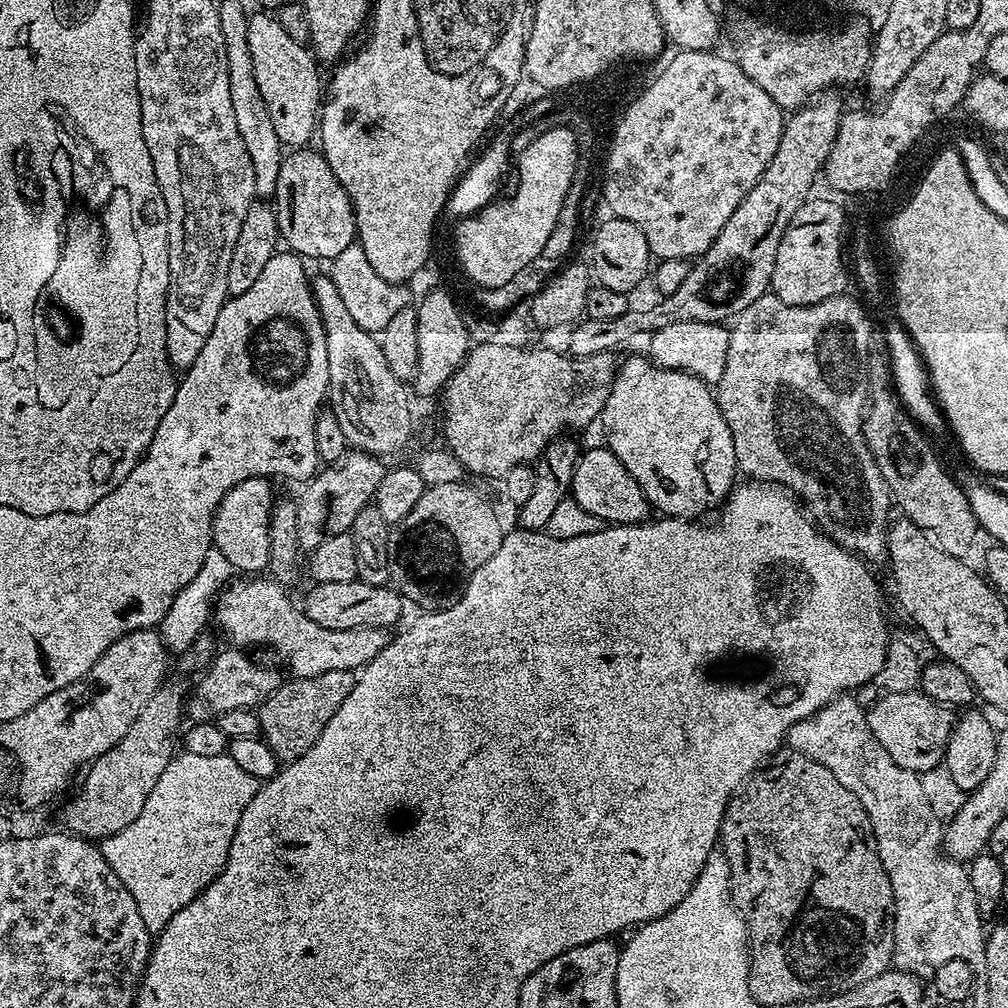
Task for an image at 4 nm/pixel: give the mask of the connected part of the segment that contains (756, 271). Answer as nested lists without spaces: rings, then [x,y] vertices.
[[[821,93],[815,100],[789,115],[778,150],[762,178],[751,188],[750,194],[742,198],[738,210],[730,214],[718,238],[714,238],[703,256],[691,265],[686,278],[682,278],[682,286],[678,286],[674,294],[663,297],[659,301],[661,304],[653,308],[640,308],[637,312],[636,309],[629,310],[626,314],[618,314],[618,318],[581,319],[567,333],[567,351],[577,357],[620,350],[623,344],[630,343],[635,336],[643,332],[657,332],[662,330],[662,326],[670,326],[670,322],[718,324],[727,321],[727,316],[728,319],[734,318],[746,310],[750,302],[764,296],[771,287],[778,242],[790,219],[809,197],[812,182],[816,174],[821,173],[837,138],[844,106],[836,94]]]

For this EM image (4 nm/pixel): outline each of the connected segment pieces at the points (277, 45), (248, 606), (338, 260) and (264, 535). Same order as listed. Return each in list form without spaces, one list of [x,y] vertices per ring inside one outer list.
[[[260,10],[260,13],[249,15],[248,29],[246,30],[246,42],[250,46],[250,59],[254,62],[254,79],[258,82],[258,90],[262,90],[262,102],[266,102],[266,111],[270,113],[270,119],[274,125],[274,131],[278,134],[281,144],[289,149],[296,150],[301,146],[309,143],[308,139],[315,137],[318,132],[318,117],[322,111],[322,80],[320,84],[320,72],[317,61],[314,59],[313,53],[309,51],[305,45],[294,42],[294,38],[290,38],[290,34],[286,34],[286,30],[282,30],[279,19],[275,15],[269,14],[267,11]]]
[[[236,578],[214,601],[214,624],[228,632],[233,645],[252,650],[255,644],[273,648],[288,663],[293,677],[314,678],[330,670],[355,673],[363,670],[390,639],[386,628],[355,628],[354,630],[326,630],[318,622],[310,622],[303,607],[292,605],[285,589],[271,578]]]
[[[358,242],[346,246],[342,253],[336,255],[329,263],[328,268],[330,268],[328,275],[337,287],[338,294],[341,295],[342,302],[350,313],[350,318],[353,318],[354,322],[367,332],[378,334],[391,318],[413,303],[414,297],[409,285],[386,283],[374,271],[374,266],[368,261],[366,252]]]
[[[262,476],[238,482],[222,498],[212,519],[212,547],[221,552],[226,562],[240,574],[260,574],[268,567],[270,558],[270,518],[274,495],[267,479]]]

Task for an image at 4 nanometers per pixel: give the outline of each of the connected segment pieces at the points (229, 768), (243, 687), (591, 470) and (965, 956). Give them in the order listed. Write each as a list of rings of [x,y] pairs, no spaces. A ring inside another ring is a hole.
[[[227,754],[205,760],[183,759],[177,759],[174,770],[158,778],[142,814],[130,826],[98,844],[110,862],[110,870],[118,874],[122,886],[130,890],[130,898],[138,902],[138,914],[153,934],[160,933],[178,910],[194,902],[224,869],[238,818],[250,806],[258,787],[256,779]]]
[[[228,646],[225,652],[217,651],[213,655],[207,667],[199,673],[201,674],[200,681],[194,684],[190,708],[191,711],[193,708],[200,715],[197,717],[218,718],[226,710],[259,709],[261,702],[270,698],[274,690],[278,690],[282,676],[279,676],[274,669],[267,668],[266,665],[259,664],[248,656],[251,655],[247,651],[236,646]],[[195,692],[196,697],[194,697]]]
[[[607,446],[588,448],[585,452],[583,449],[577,455],[570,496],[578,506],[596,515],[608,526],[644,522],[650,516],[650,505],[646,494],[642,494],[642,486],[634,482],[630,470],[618,462],[618,458]]]
[[[852,694],[837,696],[810,718],[794,722],[786,737],[787,747],[826,766],[826,770],[830,770],[830,774],[834,774],[834,778],[838,778],[838,782],[842,782],[842,786],[846,786],[846,790],[850,790],[850,794],[862,802],[870,818],[880,861],[890,878],[894,905],[890,913],[890,926],[894,930],[896,952],[904,955],[912,964],[935,966],[942,962],[961,960],[972,967],[973,977],[983,977],[986,970],[985,917],[978,906],[978,898],[974,898],[974,886],[970,886],[967,867],[945,853],[942,847],[945,825],[942,820],[940,824],[932,809],[932,800],[920,781],[923,779],[917,773],[897,766],[894,758],[882,750],[878,738],[870,734],[865,709],[860,709],[854,697]]]

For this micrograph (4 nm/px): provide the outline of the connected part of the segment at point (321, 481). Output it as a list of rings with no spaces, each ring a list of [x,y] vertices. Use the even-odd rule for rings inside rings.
[[[348,450],[336,463],[321,467],[304,488],[296,500],[298,514],[298,542],[301,549],[317,548],[326,538],[334,538],[334,534],[348,532],[354,518],[358,518],[358,510],[369,507],[373,503],[378,482],[382,482],[386,464],[379,456],[368,452]]]

